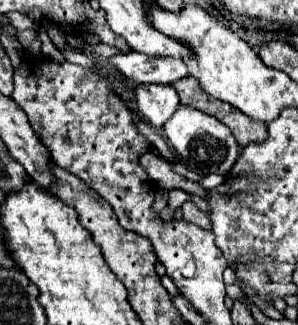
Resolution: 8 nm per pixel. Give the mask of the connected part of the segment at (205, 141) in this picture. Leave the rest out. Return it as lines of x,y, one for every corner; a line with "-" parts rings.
179,106
177,112
173,114
173,118
169,118
169,122
165,122
163,132
165,132
169,144
175,148
179,160
189,170
195,170
199,176
207,176
211,172
227,176
237,160
239,144
235,142
231,130
225,124
221,124
217,118
207,116
195,108

